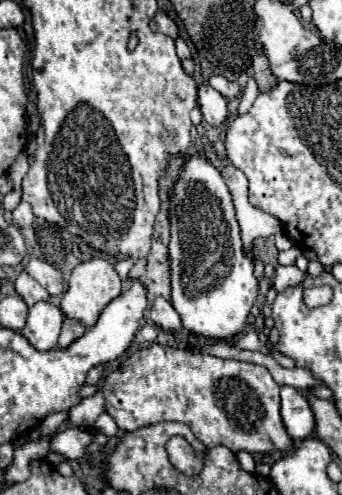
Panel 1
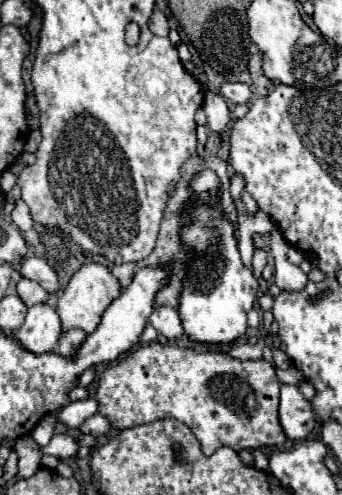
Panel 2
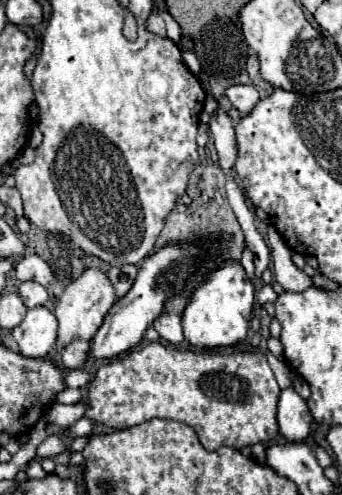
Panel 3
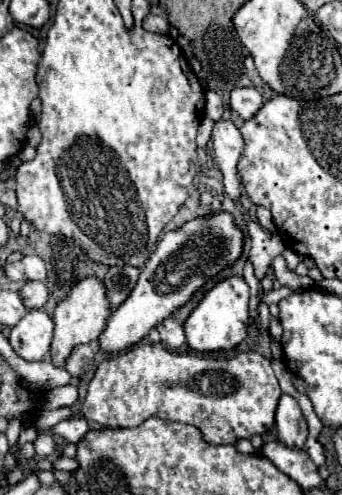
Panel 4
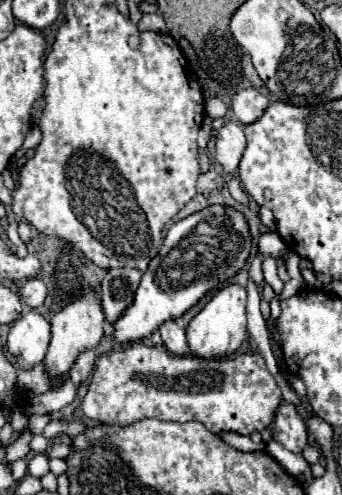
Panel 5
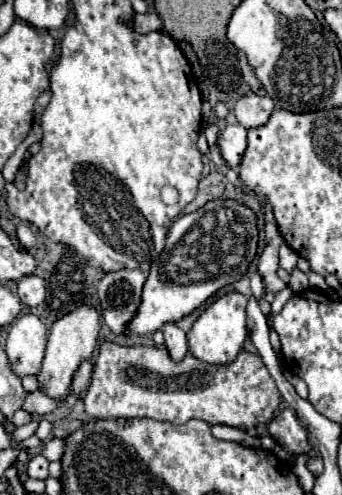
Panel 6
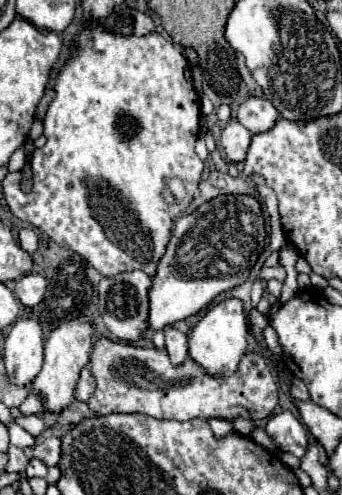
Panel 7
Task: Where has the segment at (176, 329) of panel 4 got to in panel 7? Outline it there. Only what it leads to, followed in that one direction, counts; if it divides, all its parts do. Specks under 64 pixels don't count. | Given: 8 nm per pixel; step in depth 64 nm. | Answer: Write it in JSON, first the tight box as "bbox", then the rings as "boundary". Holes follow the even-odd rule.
{"bbox":[166,328,188,366],"boundary":[[[176,328],[166,330],[166,350],[168,350],[172,366],[180,366],[188,358],[188,340],[186,340],[186,334],[182,334]]]}

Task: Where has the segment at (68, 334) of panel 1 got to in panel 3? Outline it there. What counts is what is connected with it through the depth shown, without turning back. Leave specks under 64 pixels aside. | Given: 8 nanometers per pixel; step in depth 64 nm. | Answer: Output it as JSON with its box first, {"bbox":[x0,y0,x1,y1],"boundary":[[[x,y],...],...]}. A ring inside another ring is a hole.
{"bbox":[62,340,90,370],"boundary":[[[74,340],[62,352],[62,362],[68,370],[86,368],[88,360],[90,360],[90,342],[84,342],[84,340]]]}

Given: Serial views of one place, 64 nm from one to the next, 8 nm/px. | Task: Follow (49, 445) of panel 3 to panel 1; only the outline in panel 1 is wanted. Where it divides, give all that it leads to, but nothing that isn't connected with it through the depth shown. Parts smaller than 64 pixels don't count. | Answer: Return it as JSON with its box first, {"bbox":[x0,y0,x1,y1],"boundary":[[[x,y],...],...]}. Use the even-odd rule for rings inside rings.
{"bbox":[50,428,92,460],"boundary":[[[66,428],[64,432],[58,432],[50,440],[50,452],[62,454],[68,460],[88,460],[84,448],[92,442],[92,434],[84,428]]]}

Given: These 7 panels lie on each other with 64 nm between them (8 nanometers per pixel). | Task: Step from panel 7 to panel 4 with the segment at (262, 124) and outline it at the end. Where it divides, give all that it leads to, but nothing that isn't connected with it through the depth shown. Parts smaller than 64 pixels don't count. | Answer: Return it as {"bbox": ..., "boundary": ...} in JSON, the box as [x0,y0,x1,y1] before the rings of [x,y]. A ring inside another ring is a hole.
{"bbox":[230,88,264,120],"boundary":[[[236,88],[230,94],[230,110],[242,120],[250,120],[262,108],[264,100],[256,88]]]}

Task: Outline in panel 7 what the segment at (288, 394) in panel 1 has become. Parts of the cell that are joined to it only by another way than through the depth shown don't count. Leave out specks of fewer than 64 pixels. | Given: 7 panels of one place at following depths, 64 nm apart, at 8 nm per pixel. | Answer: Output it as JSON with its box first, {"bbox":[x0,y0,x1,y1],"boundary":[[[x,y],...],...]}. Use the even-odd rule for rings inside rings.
{"bbox":[266,410,308,460],"boundary":[[[288,410],[268,420],[266,432],[282,452],[290,452],[300,460],[308,452],[308,432],[304,424]]]}

